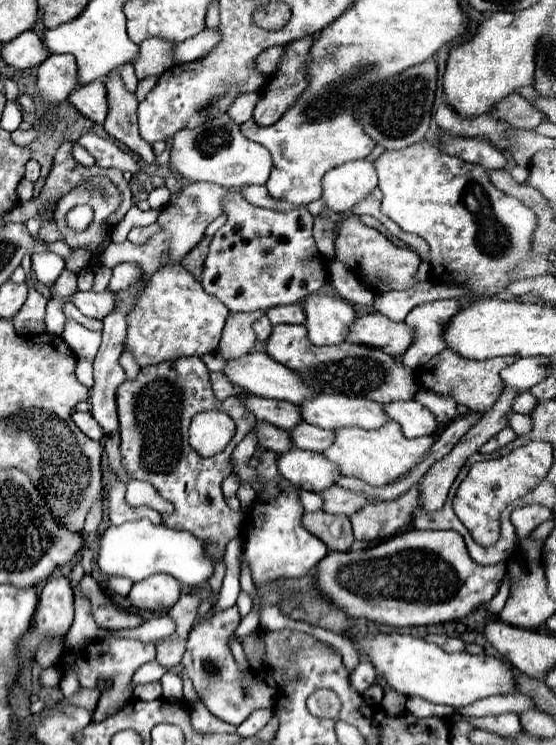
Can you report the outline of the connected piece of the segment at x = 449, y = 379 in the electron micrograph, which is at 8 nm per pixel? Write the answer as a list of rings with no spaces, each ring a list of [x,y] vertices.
[[[445,349],[437,357],[433,357],[429,363],[421,365],[415,369],[415,379],[423,389],[431,389],[443,397],[453,397],[457,405],[465,405],[473,413],[487,413],[495,399],[503,393],[505,385],[499,377],[499,371],[507,365],[511,365],[515,357],[495,357],[495,359],[485,359],[485,361],[471,361],[463,359],[451,349]]]

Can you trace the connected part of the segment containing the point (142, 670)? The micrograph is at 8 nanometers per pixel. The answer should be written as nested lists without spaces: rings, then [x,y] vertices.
[[[149,661],[137,669],[137,673],[133,675],[133,683],[135,685],[153,683],[153,681],[159,681],[163,675],[165,675],[165,669],[157,661]]]

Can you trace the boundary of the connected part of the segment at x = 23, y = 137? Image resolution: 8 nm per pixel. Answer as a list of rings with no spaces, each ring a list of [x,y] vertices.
[[[17,129],[17,131],[13,131],[13,133],[11,133],[13,143],[15,143],[15,145],[19,145],[19,147],[23,147],[23,145],[31,145],[37,137],[39,137],[39,131],[37,131],[37,129],[27,129],[27,131]]]

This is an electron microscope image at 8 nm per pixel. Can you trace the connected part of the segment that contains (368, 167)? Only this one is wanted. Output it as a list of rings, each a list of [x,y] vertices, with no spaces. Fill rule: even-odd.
[[[375,161],[343,163],[323,177],[323,199],[335,213],[345,213],[377,187]]]

